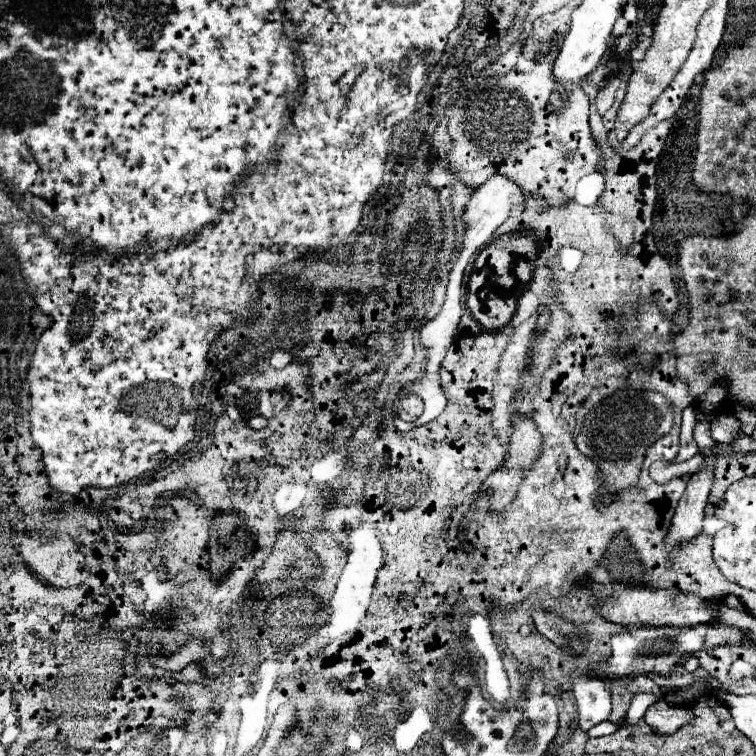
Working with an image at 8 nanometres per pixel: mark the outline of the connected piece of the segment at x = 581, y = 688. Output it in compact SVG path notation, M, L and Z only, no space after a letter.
M573 680L573 694L579 708L579 728L589 732L595 724L609 720L611 716L611 693L603 680Z

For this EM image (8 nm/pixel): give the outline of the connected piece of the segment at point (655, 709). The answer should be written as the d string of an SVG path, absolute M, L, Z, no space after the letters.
M655 702L645 712L645 722L651 726L653 734L669 736L675 734L681 726L693 722L693 710L689 706L671 704L671 702Z

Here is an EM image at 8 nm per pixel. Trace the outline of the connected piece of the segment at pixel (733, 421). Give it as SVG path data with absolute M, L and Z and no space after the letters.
M720 414L711 421L711 436L719 443L730 443L737 434L742 433L741 424L732 414Z

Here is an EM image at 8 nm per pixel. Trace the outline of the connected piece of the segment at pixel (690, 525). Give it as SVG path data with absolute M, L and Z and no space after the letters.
M701 452L705 456L705 466L701 472L693 474L687 490L683 492L679 506L675 508L669 532L665 536L665 548L671 552L675 548L681 548L683 544L691 542L703 532L703 520L705 520L705 504L713 482L713 468L715 468L715 456L709 452Z

